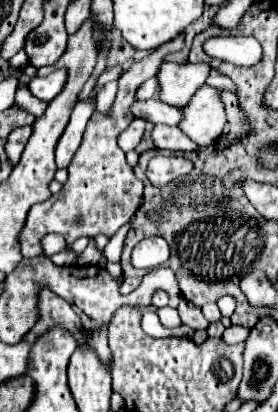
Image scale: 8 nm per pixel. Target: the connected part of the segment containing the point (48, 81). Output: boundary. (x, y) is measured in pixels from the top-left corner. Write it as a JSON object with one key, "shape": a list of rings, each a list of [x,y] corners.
{"shape":[[[58,68],[58,70],[54,70],[52,74],[48,74],[44,78],[30,80],[28,88],[36,98],[50,102],[62,92],[64,84],[66,84],[66,72],[64,72],[64,68]]]}

